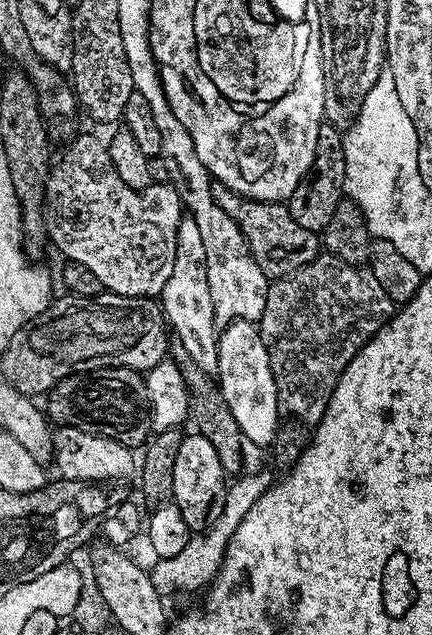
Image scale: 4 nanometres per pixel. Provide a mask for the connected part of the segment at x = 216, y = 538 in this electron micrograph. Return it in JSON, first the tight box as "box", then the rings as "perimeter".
{"box":[150,469,273,595],"perimeter":[[[267,469],[261,470],[260,473],[251,473],[248,477],[245,476],[240,476],[230,482],[225,507],[221,507],[221,515],[206,531],[192,536],[187,546],[178,555],[158,558],[154,562],[156,565],[150,566],[151,582],[160,595],[168,595],[167,593],[177,589],[200,588],[199,590],[202,590],[210,585],[211,580],[215,578],[215,572],[221,567],[223,556],[229,547],[229,539],[233,539],[233,531],[237,531],[241,519],[245,519],[249,507],[253,507],[253,503],[261,499],[261,495],[273,484],[273,476],[271,477]]]}

